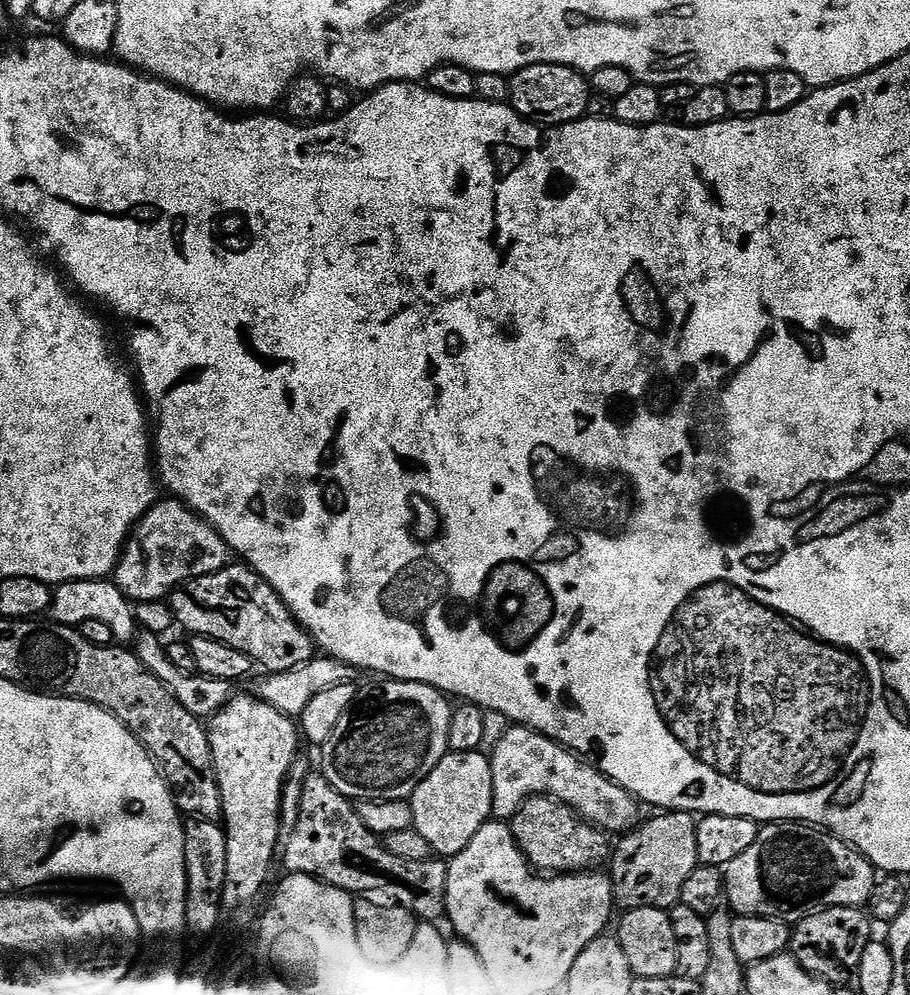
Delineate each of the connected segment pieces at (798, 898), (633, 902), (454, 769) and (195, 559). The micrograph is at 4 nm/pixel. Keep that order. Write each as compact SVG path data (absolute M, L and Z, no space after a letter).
M777 820L768 822L763 825L758 834L758 838L754 838L754 843L748 847L743 854L738 854L738 858L734 858L734 862L730 862L724 869L724 890L726 893L727 903L730 905L731 911L736 916L767 916L769 914L784 914L787 908L808 908L804 910L819 910L822 908L859 908L867 905L870 894L874 890L878 879L877 869L873 868L872 863L861 854L857 848L847 844L846 841L829 832L827 828L819 827L815 824L805 824L798 820Z
M665 811L653 820L637 823L615 841L610 856L612 894L621 909L654 906L670 910L680 903L682 886L700 863L697 817L690 812Z
M448 751L426 774L424 781L415 788L410 797L412 805L412 827L433 846L441 857L457 856L466 846L470 846L470 838L482 830L482 826L493 819L492 799L494 798L494 782L492 781L492 761L480 751L453 752Z
M179 498L157 499L152 508L137 520L120 549L114 583L133 602L164 600L185 580L212 574L228 567L234 553L209 520L193 511Z

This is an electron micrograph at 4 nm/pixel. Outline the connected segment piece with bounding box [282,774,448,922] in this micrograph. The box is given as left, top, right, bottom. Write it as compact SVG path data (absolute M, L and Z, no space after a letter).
M310 774L302 786L302 810L298 814L298 822L287 833L286 843L282 848L282 860L289 864L289 869L303 870L315 874L337 886L352 886L348 884L369 883L368 876L377 876L380 880L405 880L412 891L410 907L421 921L436 922L445 915L444 899L446 898L446 878L448 866L443 859L407 860L398 854L392 854L382 843L381 837L371 832L362 822L357 805L347 796L343 796L323 774Z

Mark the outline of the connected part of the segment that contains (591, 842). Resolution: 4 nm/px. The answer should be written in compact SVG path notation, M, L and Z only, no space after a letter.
M532 796L522 802L510 821L512 833L521 852L528 857L533 869L548 874L587 872L601 867L609 859L610 836L603 828L584 819L563 800L555 796Z

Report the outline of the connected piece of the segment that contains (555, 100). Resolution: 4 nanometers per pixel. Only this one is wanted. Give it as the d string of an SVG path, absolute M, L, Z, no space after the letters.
M531 64L511 73L507 103L526 120L541 126L555 126L585 119L589 95L589 77L576 68L557 64Z

